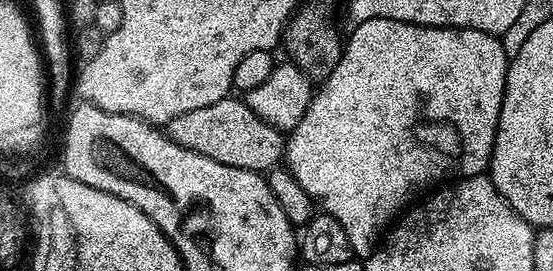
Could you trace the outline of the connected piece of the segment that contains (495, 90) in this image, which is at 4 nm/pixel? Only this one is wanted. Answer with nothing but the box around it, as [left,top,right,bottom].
[285,17,509,255]

